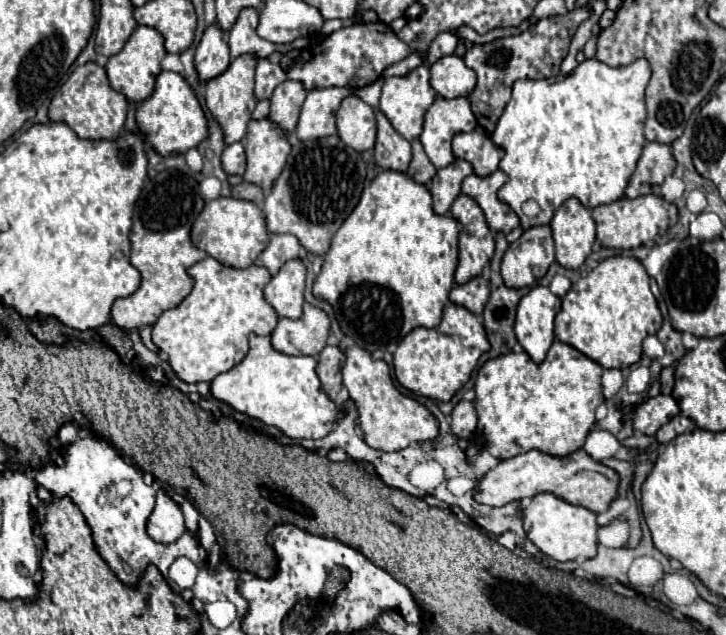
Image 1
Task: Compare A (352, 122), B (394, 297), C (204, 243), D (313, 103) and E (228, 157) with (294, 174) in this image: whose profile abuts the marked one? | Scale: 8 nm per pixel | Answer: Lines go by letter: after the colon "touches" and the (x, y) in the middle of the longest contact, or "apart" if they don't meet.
A: touches (348, 145)
B: touches (345, 219)
C: touches (265, 221)
D: touches (313, 139)
E: apart

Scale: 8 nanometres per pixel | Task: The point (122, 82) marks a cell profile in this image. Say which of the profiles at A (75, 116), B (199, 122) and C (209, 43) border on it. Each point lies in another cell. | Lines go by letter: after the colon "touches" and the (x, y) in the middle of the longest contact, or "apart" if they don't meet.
A: touches (112, 87)
B: touches (152, 90)
C: apart

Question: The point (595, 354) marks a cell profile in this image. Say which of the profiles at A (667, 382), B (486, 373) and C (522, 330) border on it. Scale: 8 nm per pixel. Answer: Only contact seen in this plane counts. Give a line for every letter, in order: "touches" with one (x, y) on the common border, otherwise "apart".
A: apart
B: touches (581, 353)
C: touches (554, 320)

